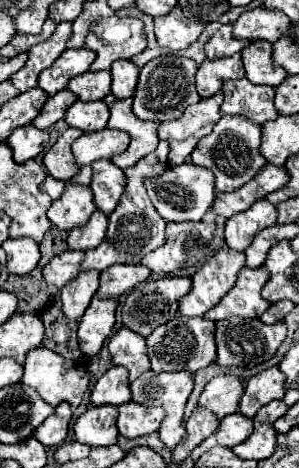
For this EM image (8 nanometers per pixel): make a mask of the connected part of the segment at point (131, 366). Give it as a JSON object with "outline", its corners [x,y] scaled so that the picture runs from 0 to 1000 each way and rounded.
{"outline":[[[408,699],[361,733],[381,780],[408,780],[435,793],[435,814],[462,810],[475,797],[502,788],[502,771],[488,759],[488,724],[428,699]]]}

